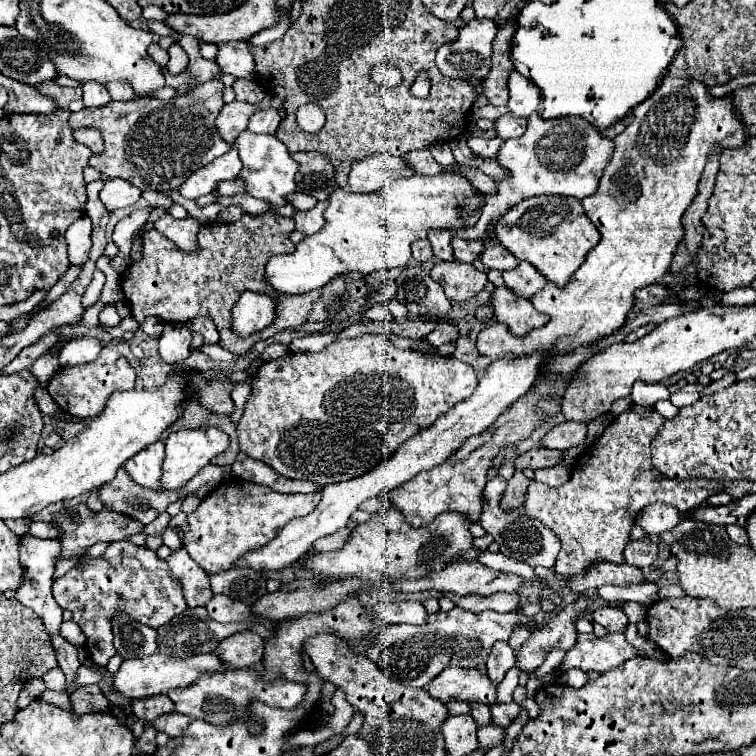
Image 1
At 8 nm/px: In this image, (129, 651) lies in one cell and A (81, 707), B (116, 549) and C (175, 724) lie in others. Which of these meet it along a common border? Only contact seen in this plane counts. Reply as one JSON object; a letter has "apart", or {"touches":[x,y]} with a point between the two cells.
{"A":"apart","B":{"touches":[132,618]},"C":"apart"}

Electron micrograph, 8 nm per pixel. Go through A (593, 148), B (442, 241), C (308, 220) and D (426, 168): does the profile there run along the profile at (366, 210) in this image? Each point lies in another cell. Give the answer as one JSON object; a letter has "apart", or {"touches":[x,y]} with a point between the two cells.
{"A":{"touches":[465,226]},"B":{"touches":[436,228]},"C":{"touches":[324,220]},"D":{"touches":[429,175]}}

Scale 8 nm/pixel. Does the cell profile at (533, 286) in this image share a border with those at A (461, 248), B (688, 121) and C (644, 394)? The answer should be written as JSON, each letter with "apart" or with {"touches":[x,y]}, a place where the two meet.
{"A":"apart","B":{"touches":[539,290]},"C":"apart"}

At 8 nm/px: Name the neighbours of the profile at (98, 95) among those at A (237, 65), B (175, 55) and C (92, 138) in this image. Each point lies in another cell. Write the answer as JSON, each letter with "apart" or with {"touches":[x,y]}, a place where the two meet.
{"A":"apart","B":"apart","C":"apart"}

